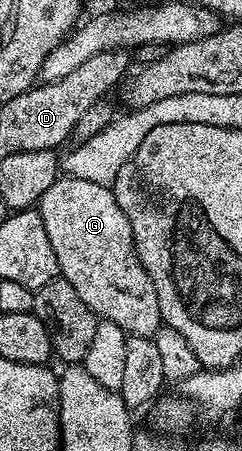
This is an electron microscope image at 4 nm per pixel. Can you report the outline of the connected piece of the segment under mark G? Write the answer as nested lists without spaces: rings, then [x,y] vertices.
[[[58,177],[43,193],[39,204],[43,217],[43,229],[47,229],[47,237],[51,241],[51,250],[55,253],[55,261],[60,278],[66,279],[79,293],[83,305],[90,307],[102,320],[110,319],[129,335],[152,337],[163,325],[159,297],[155,293],[155,285],[143,269],[137,256],[135,241],[131,233],[131,221],[127,221],[127,213],[119,209],[119,201],[112,190],[103,185],[95,185],[95,181]]]

